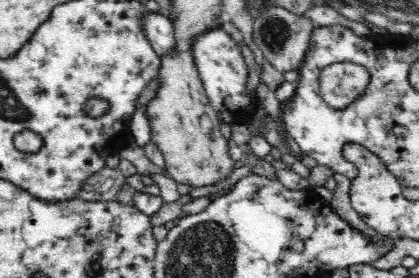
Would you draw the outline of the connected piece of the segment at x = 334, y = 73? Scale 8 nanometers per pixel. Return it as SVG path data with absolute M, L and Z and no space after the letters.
M335 63L320 74L320 95L330 107L342 110L360 98L370 82L371 75L366 67Z

